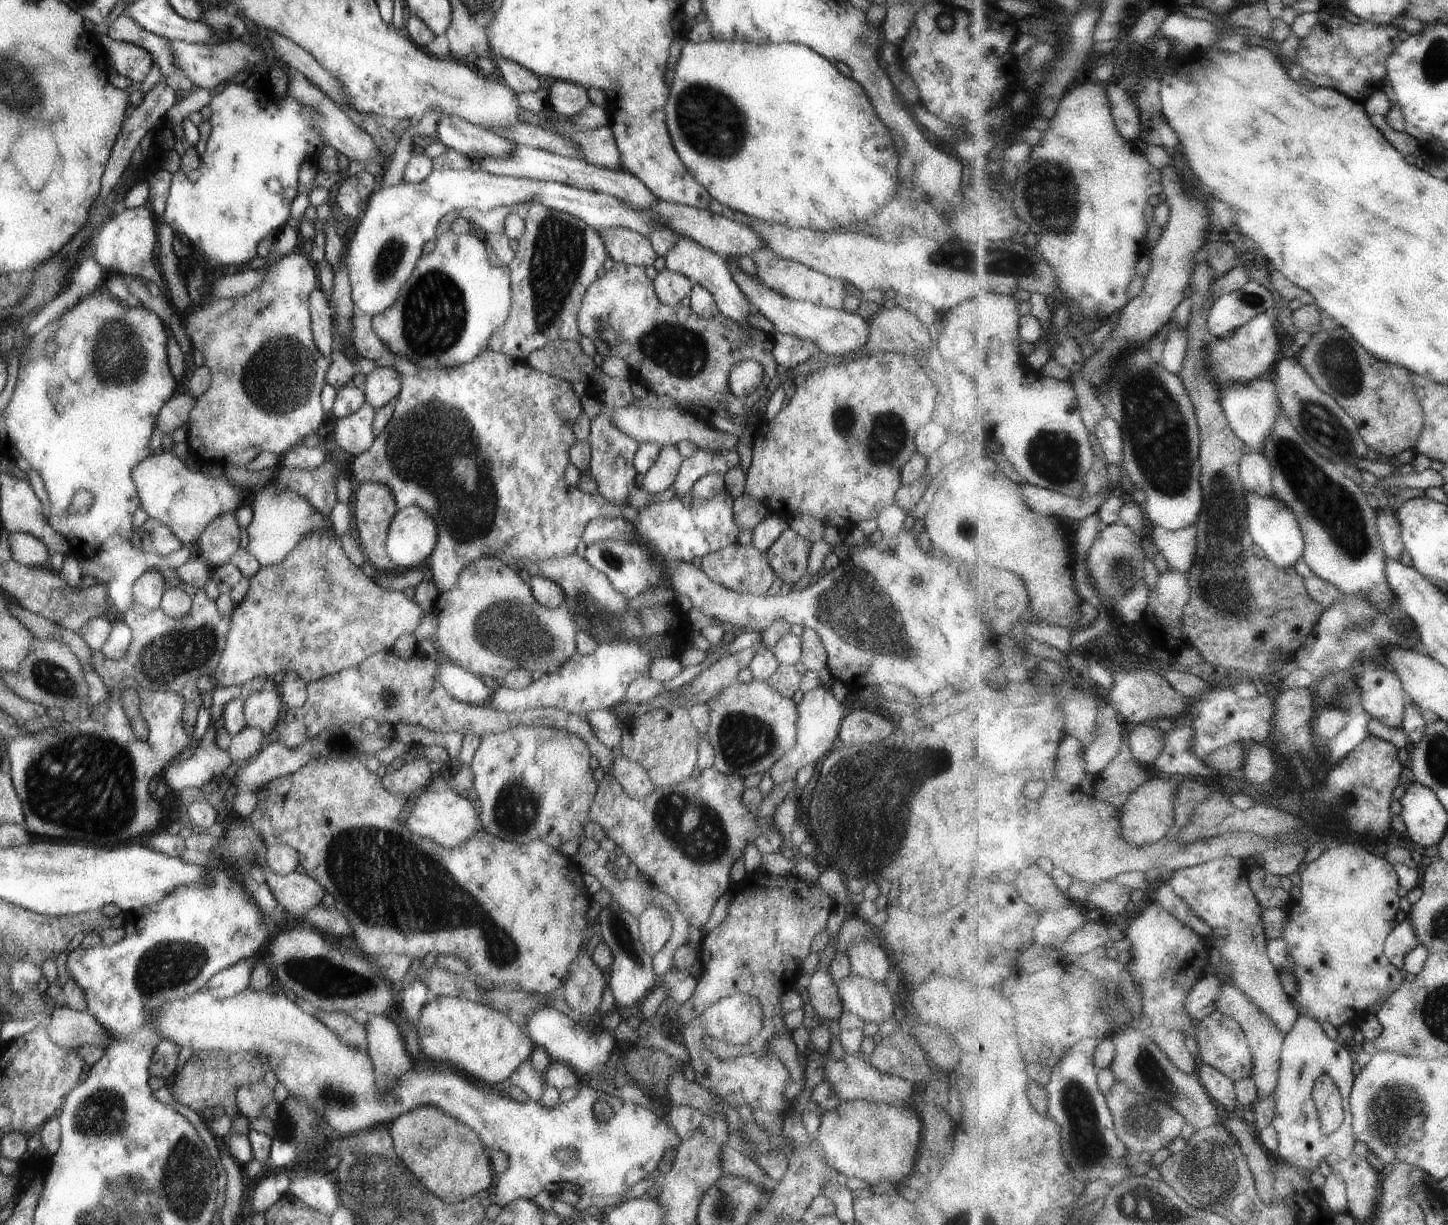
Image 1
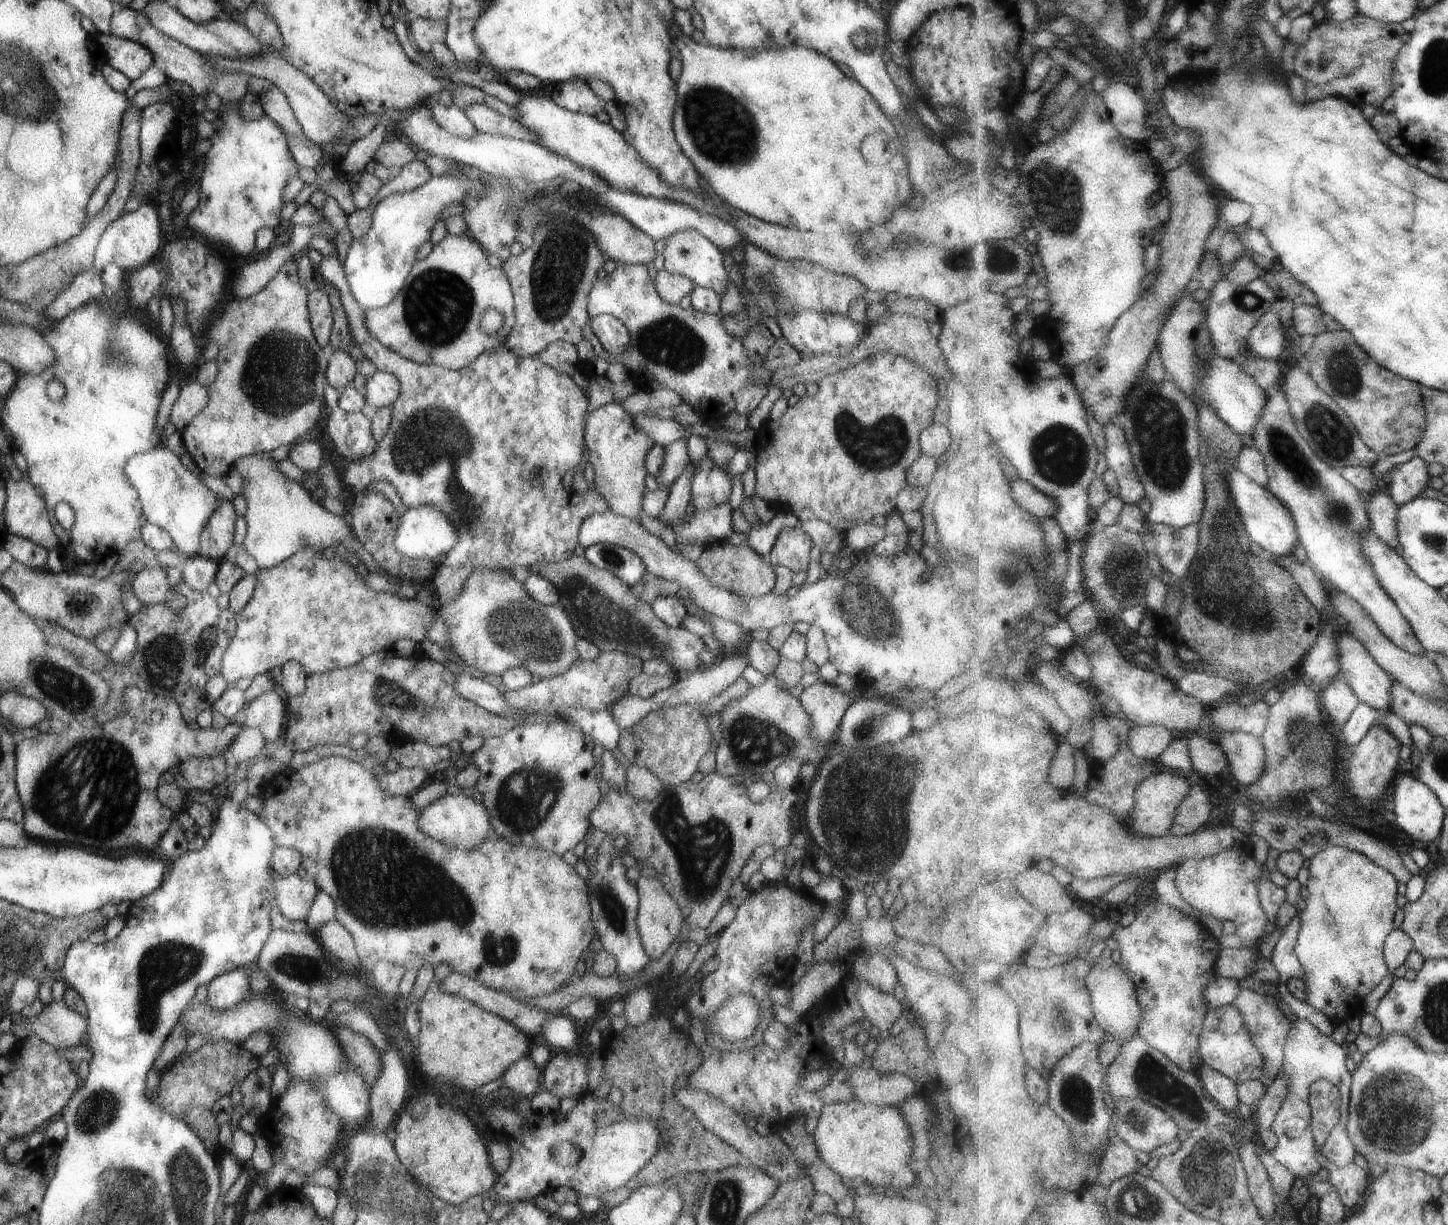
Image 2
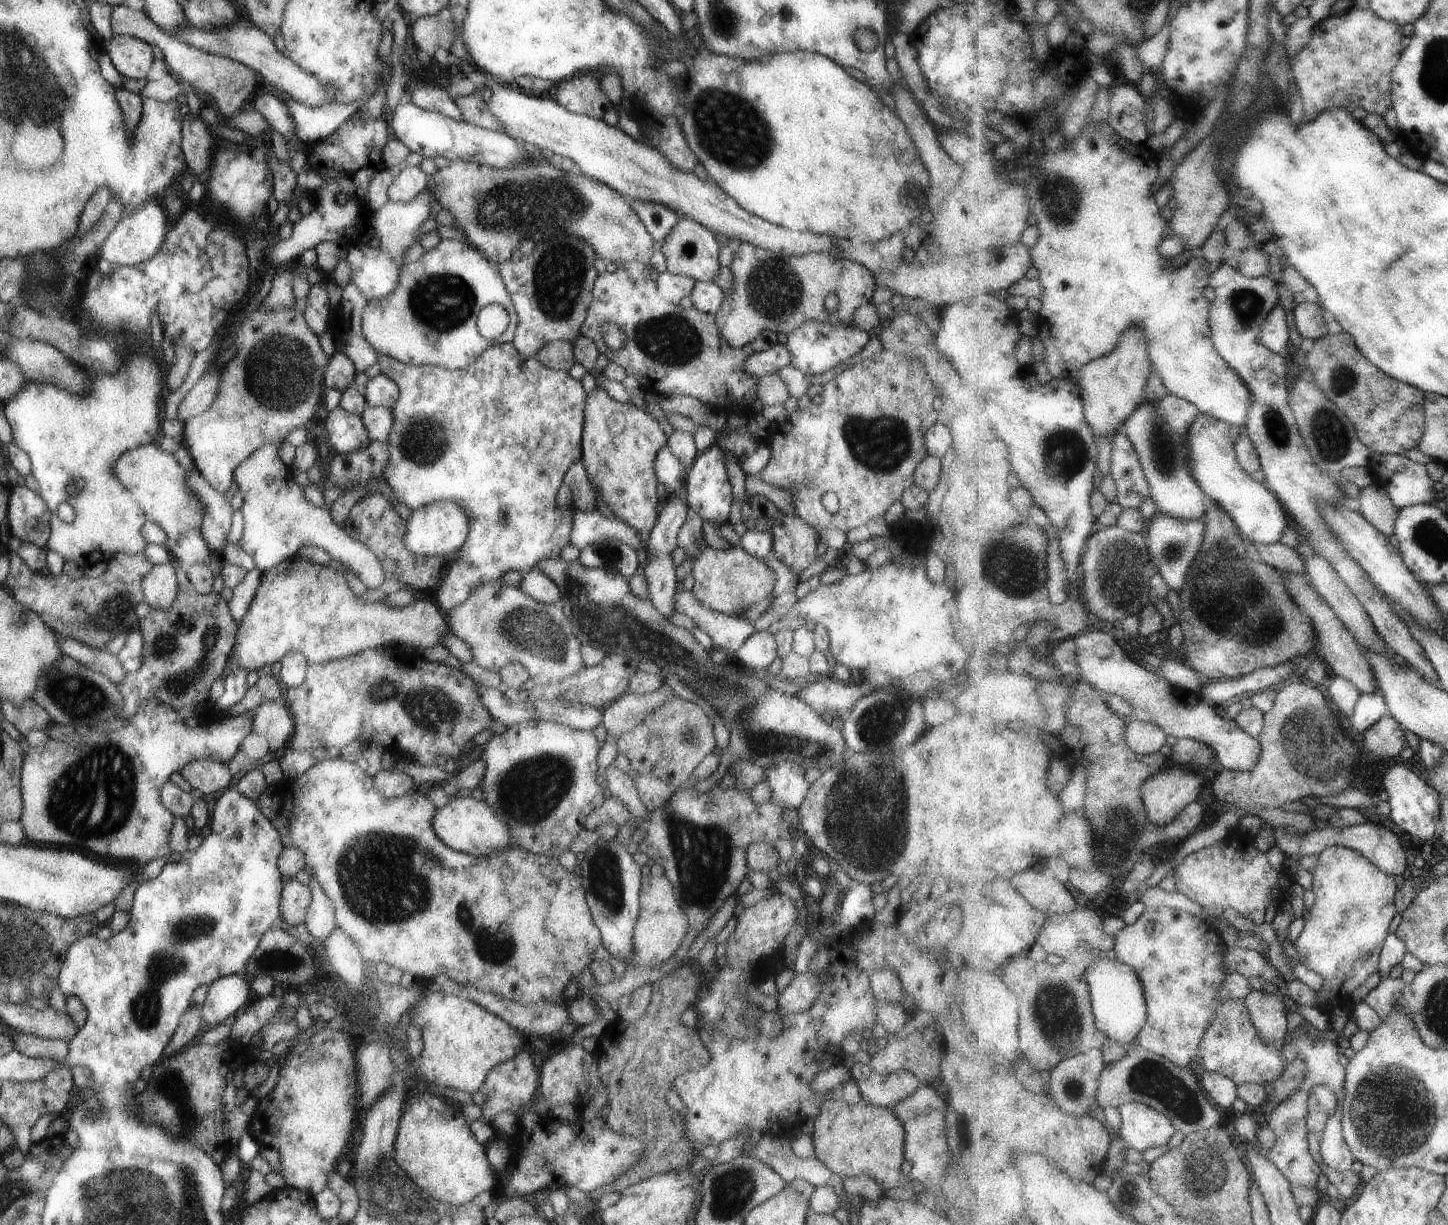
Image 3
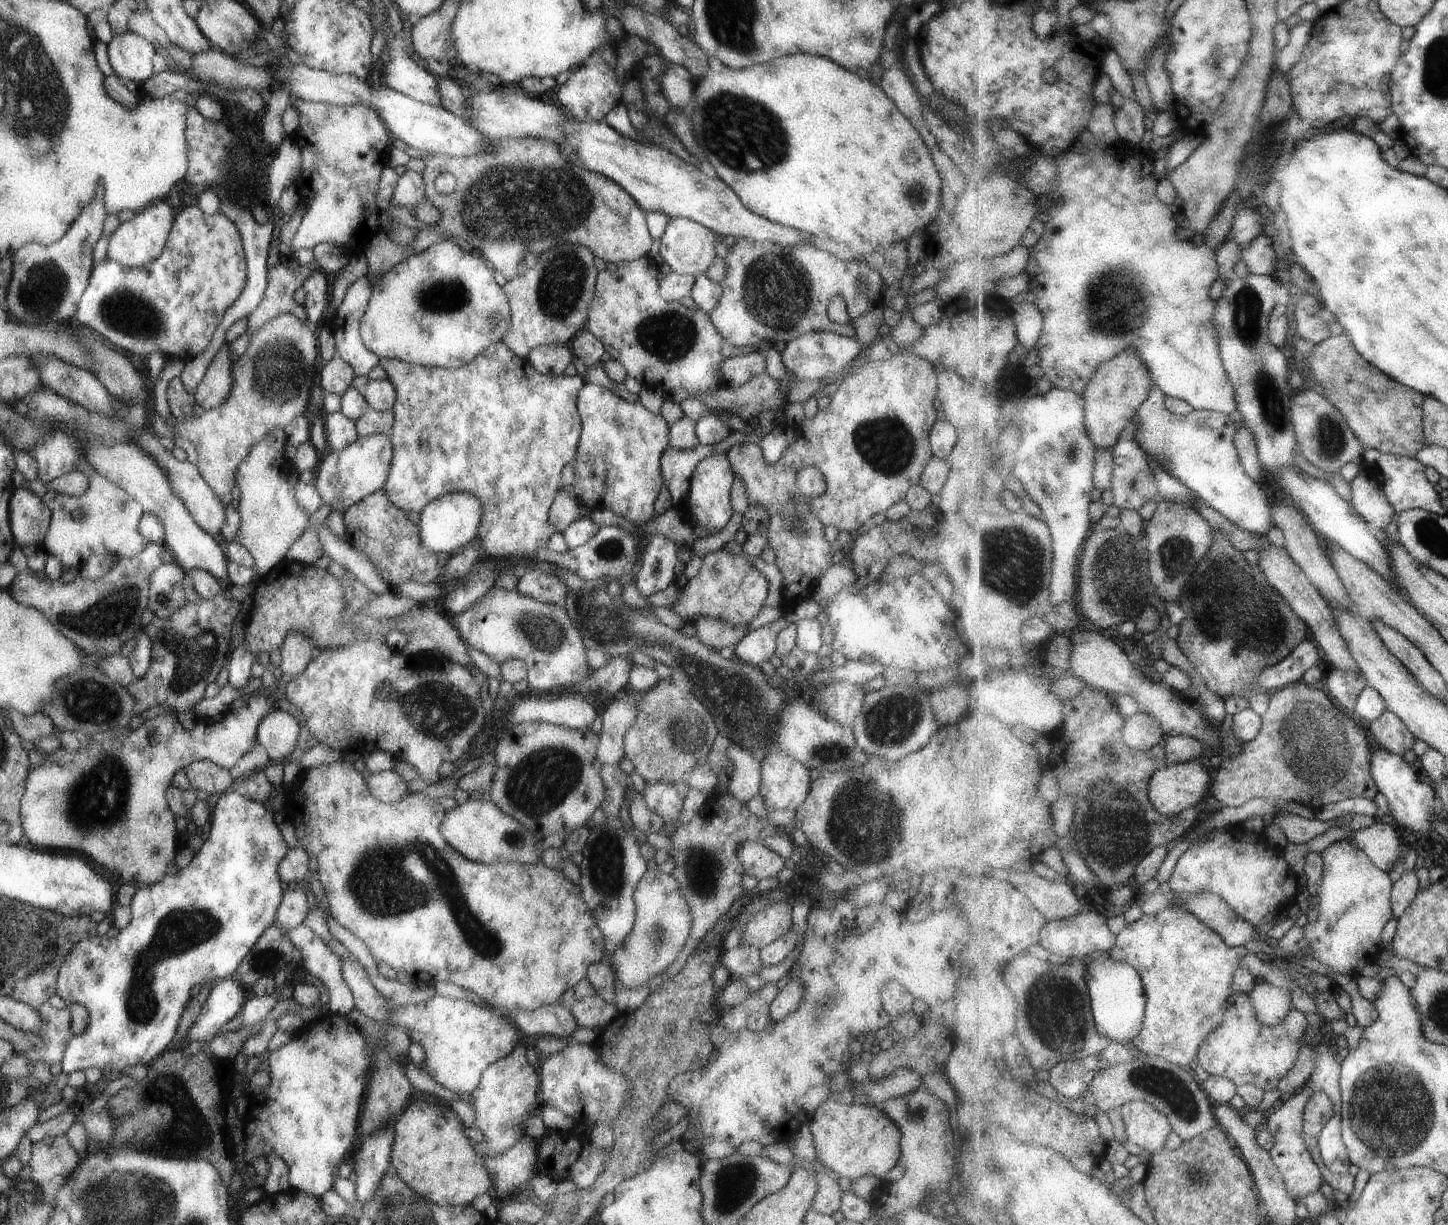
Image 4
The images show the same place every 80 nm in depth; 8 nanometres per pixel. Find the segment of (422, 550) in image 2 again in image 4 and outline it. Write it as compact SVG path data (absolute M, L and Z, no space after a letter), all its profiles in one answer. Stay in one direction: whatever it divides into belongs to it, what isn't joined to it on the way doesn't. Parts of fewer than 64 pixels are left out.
M448 493L429 502L420 512L417 520L416 535L420 544L435 555L455 554L472 544L476 538L482 518L482 505L475 496L467 493Z

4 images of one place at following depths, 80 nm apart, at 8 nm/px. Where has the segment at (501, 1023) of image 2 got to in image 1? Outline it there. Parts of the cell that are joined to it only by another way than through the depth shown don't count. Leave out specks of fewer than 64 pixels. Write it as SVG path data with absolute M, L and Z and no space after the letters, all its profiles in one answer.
M436 996L430 1001L427 1001L421 1008L418 1014L418 1020L415 1022L416 1033L418 1034L419 1046L421 1048L421 1053L427 1058L434 1058L438 1063L447 1063L450 1068L455 1066L457 1070L469 1074L469 1078L475 1080L475 1082L481 1085L492 1085L493 1083L501 1082L505 1080L511 1072L515 1071L519 1064L523 1063L524 1060L528 1060L531 1054L533 1044L528 1037L528 1034L523 1030L519 1024L513 1022L508 1016L505 1016L502 1012L496 1011L495 1009L490 1009L487 1005L481 1003L476 1003L473 1001L468 1001L467 999L452 997L452 996Z

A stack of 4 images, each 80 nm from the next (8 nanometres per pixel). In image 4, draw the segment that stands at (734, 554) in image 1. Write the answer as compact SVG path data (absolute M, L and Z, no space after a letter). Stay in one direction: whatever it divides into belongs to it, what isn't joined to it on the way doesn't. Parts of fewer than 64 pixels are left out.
M722 549L706 553L698 573L680 585L680 595L671 610L676 612L685 624L695 625L695 618L712 617L727 625L745 625L761 610L767 596L767 580L752 565L751 559L743 552L727 554Z

